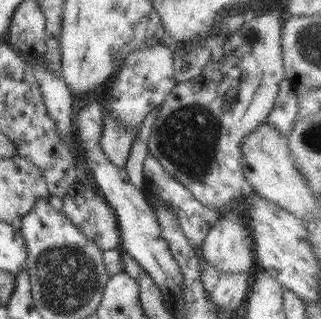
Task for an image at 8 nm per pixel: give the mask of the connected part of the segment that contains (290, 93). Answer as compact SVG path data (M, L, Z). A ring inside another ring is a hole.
M283 80L278 91L277 105L267 117L267 123L278 129L285 137L296 123L298 104L298 89L290 80Z

